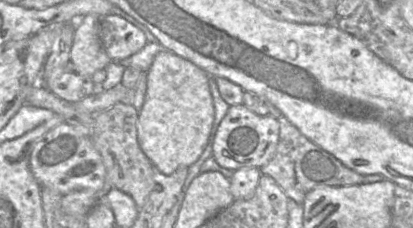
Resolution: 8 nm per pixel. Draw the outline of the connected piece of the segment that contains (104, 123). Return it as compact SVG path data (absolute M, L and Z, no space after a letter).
M117 103L93 117L92 140L100 152L106 169L106 182L100 193L106 195L110 189L128 194L141 208L153 189L154 165L142 151L137 135L139 110L125 103Z

